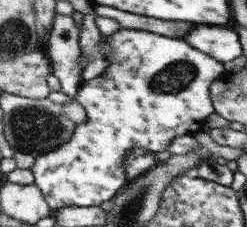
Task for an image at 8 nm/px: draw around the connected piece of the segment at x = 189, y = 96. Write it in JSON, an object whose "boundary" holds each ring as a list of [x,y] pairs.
{"boundary":[[[119,28],[106,36],[108,61],[104,71],[93,79],[82,80],[73,99],[83,106],[86,120],[76,124],[71,137],[61,146],[41,153],[30,168],[35,184],[49,209],[60,207],[98,206],[110,200],[126,184],[124,157],[135,148],[152,152],[166,150],[173,137],[194,136],[196,130],[205,129],[207,116],[213,113],[208,92],[209,84],[225,74],[218,61],[207,54],[191,49],[181,39],[159,37],[141,29]]]}

